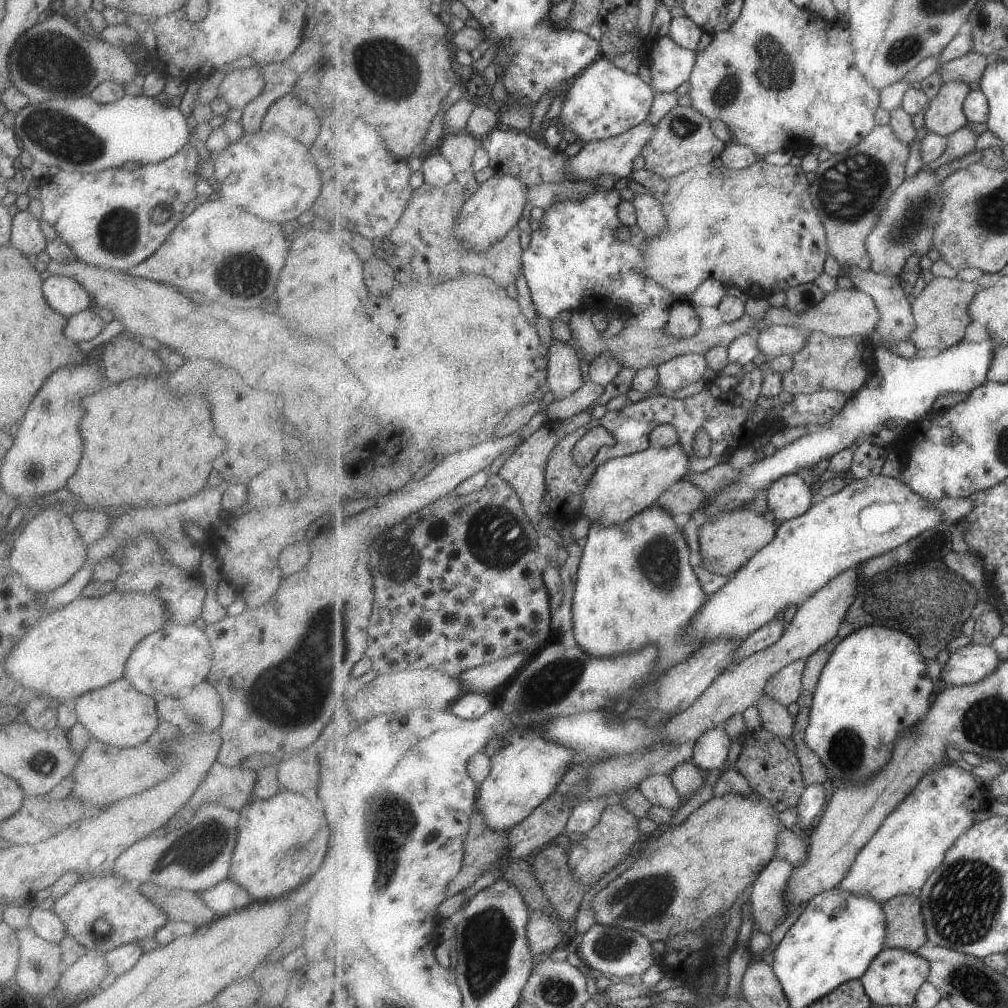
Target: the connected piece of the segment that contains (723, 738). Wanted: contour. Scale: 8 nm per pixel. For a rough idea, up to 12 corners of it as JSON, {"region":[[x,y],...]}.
{"region":[[723,726],[699,737],[693,762],[703,771],[721,768],[731,738]]}

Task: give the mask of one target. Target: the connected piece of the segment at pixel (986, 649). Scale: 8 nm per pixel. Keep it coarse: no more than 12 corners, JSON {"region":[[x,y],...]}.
{"region":[[971,642],[950,654],[942,680],[976,683],[996,671],[1002,655]]}

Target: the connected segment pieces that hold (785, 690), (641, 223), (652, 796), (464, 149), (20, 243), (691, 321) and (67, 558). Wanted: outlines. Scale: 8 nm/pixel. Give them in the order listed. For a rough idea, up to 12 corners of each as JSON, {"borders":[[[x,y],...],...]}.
{"borders":[[[807,661],[771,677],[766,695],[783,706],[799,702]],[[645,194],[634,198],[637,225],[648,237],[666,228],[659,199]],[[671,775],[648,776],[639,790],[654,804],[677,810],[683,798]],[[467,132],[447,133],[439,152],[456,176],[472,170],[480,140]],[[24,209],[12,216],[10,244],[39,254],[46,239]],[[690,299],[670,309],[663,333],[689,338],[699,332],[701,320]],[[69,512],[29,519],[7,565],[47,594],[81,568],[86,547]]]}

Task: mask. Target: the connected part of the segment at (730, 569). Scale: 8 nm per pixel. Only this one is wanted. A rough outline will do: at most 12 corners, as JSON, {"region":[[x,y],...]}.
{"region":[[745,508],[705,519],[701,565],[733,576],[780,524]]}

